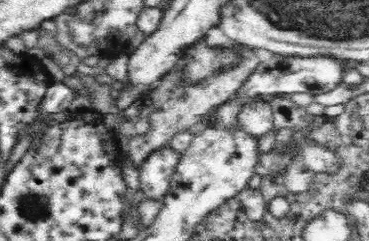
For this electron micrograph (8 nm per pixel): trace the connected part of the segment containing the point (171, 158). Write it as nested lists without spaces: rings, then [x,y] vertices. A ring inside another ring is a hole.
[[[169,146],[153,152],[139,171],[139,187],[145,197],[162,199],[170,189],[172,175],[176,171],[181,153]]]

